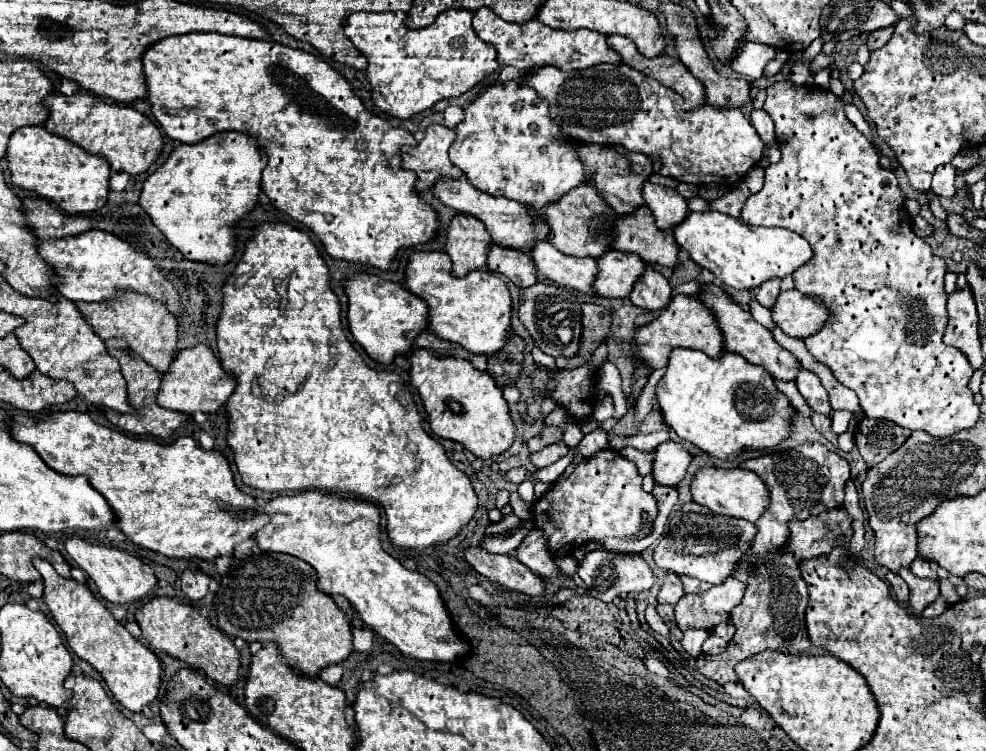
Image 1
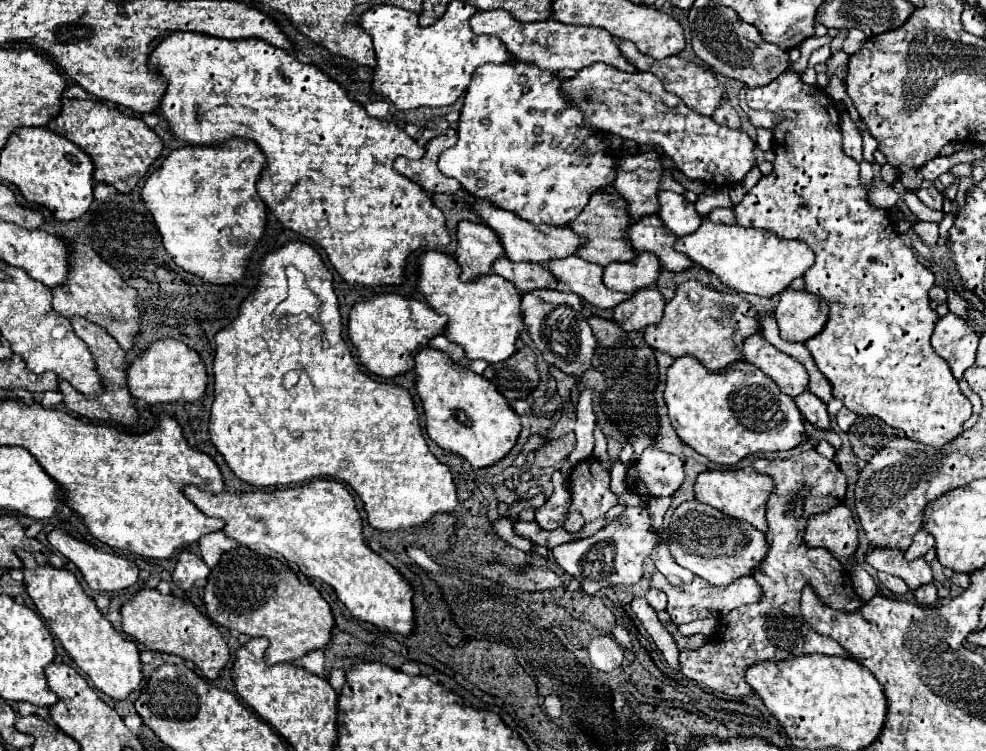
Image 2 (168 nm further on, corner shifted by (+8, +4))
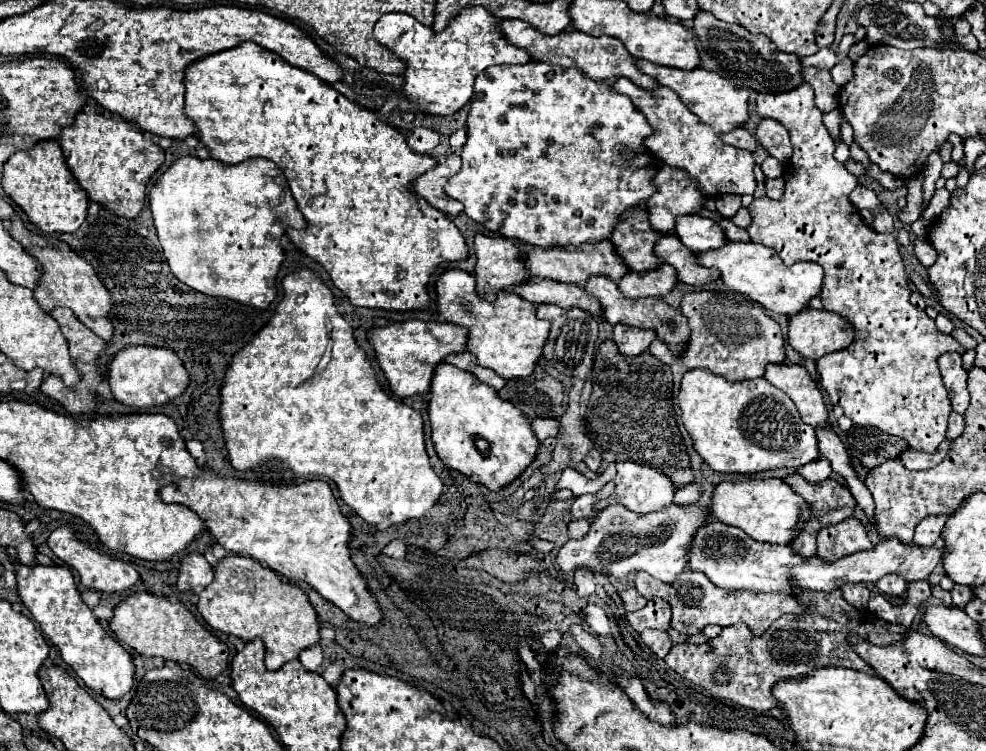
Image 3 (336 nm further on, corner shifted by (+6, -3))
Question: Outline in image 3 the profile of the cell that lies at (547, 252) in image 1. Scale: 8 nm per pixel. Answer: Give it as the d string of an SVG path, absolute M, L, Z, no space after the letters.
M591 277L591 281L587 281L587 285L583 287L587 289L589 293L593 293L595 297L601 299L601 305L603 305L603 319L609 321L611 325L617 325L617 323L625 323L625 325L631 325L631 327L639 327L639 329L653 329L657 333L657 337L671 349L673 357L681 357L687 349L687 341L689 341L689 335L691 335L691 329L687 325L687 317L679 311L679 309L673 309L671 305L667 305L663 299L659 297L643 297L643 299L629 299L625 297L617 283L607 279L607 277Z

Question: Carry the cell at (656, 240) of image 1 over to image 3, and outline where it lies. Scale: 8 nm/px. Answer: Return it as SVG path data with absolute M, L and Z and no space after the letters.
M673 233L663 235L657 241L655 251L657 251L657 257L661 259L661 263L669 263L677 269L677 277L681 283L701 287L701 285L707 285L707 283L713 283L719 279L719 271L697 265L697 261L695 261L697 255L691 249L687 249L679 241L679 237Z

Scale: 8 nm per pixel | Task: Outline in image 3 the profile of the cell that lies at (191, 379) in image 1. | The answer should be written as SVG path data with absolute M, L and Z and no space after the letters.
M147 345L127 347L113 355L107 369L107 383L113 393L113 399L133 409L149 409L163 405L165 401L179 397L187 387L187 371L183 369L183 363L179 363L179 357L175 357L175 353L171 353L169 349Z

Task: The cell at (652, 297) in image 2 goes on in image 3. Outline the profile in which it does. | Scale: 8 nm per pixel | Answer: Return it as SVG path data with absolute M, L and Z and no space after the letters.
M617 325L613 329L613 341L619 347L619 353L625 357L637 357L643 351L649 349L651 341L655 339L655 333L651 331L643 331L643 329L635 329L635 327L625 327L625 325Z

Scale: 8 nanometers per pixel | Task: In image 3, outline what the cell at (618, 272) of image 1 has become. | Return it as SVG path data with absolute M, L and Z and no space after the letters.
M661 265L659 269L653 271L631 271L619 281L619 289L627 293L627 297L663 297L667 295L673 287L677 285L677 273L671 265Z

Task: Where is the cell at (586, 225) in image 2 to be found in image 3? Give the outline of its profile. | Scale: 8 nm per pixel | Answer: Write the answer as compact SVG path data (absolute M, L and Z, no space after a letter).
M643 207L631 209L611 235L619 257L631 271L651 271L659 267L659 259L653 249L659 239L661 235L649 225L649 213Z

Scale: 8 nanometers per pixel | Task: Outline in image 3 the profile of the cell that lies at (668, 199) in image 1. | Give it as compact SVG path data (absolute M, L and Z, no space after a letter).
M701 215L679 217L675 225L675 233L683 241L683 245L687 245L695 253L719 249L727 243L723 229L715 221L705 219Z

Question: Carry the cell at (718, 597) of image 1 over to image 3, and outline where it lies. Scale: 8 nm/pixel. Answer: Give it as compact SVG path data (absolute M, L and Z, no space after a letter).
M685 567L683 573L673 581L665 583L649 573L637 573L635 575L635 587L645 599L661 597L665 599L671 609L673 609L673 621L671 627L683 635L695 635L701 633L703 627L707 625L721 625L729 627L735 623L745 623L755 637L763 635L775 619L779 619L785 613L793 615L803 615L807 613L807 607L795 597L795 595L785 595L785 593L755 593L755 591L729 591L713 585L703 571L695 571Z

